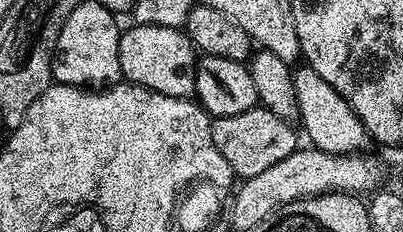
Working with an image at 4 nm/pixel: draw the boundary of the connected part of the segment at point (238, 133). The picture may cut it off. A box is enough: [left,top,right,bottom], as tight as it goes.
[210,106,300,178]

